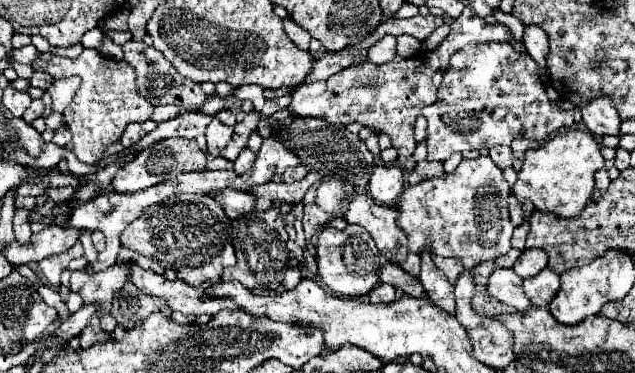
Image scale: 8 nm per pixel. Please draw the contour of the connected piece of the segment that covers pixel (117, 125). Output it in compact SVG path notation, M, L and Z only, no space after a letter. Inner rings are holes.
M84 50L78 58L62 58L54 56L52 60L40 60L36 58L32 62L32 68L36 72L46 72L52 78L70 78L70 76L80 76L80 88L76 90L76 96L64 110L64 122L68 130L72 132L72 146L74 154L78 156L80 162L94 164L100 160L104 150L116 142L124 128L134 122L134 120L150 120L152 106L138 94L136 86L136 74L130 64L124 60L112 60L102 56L96 50Z

